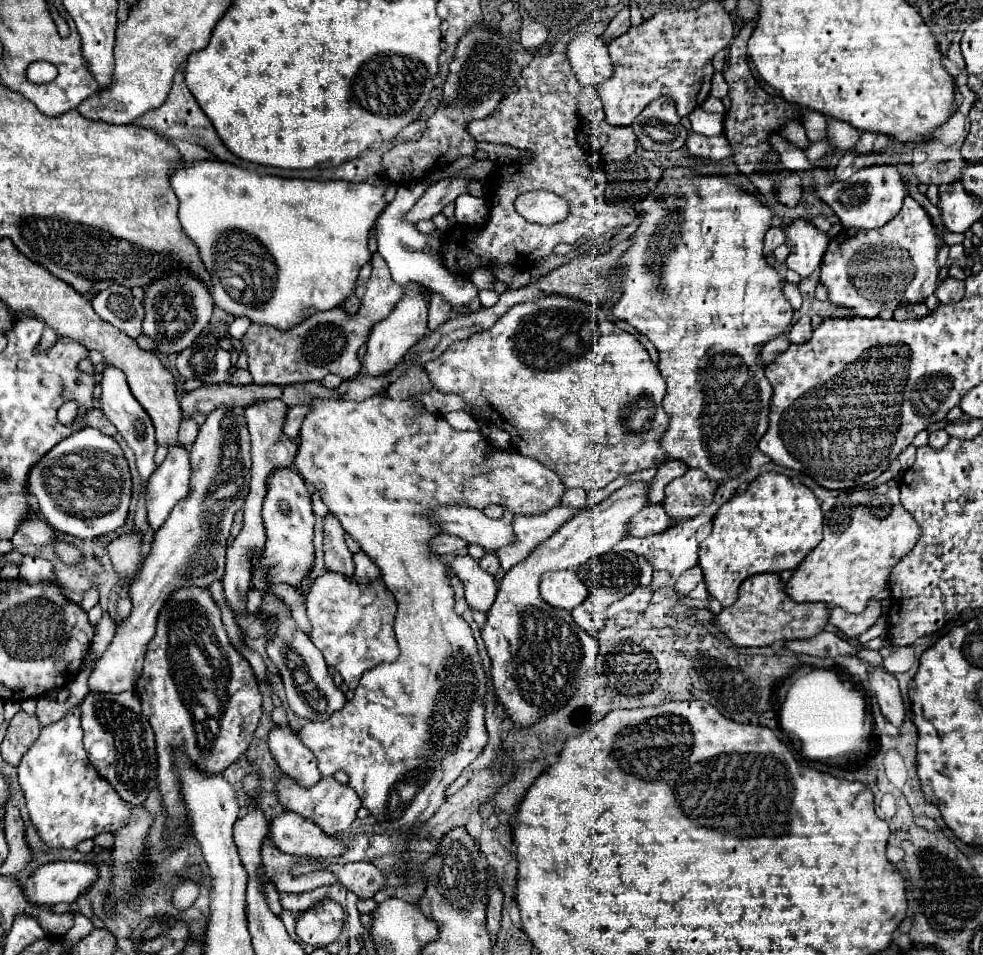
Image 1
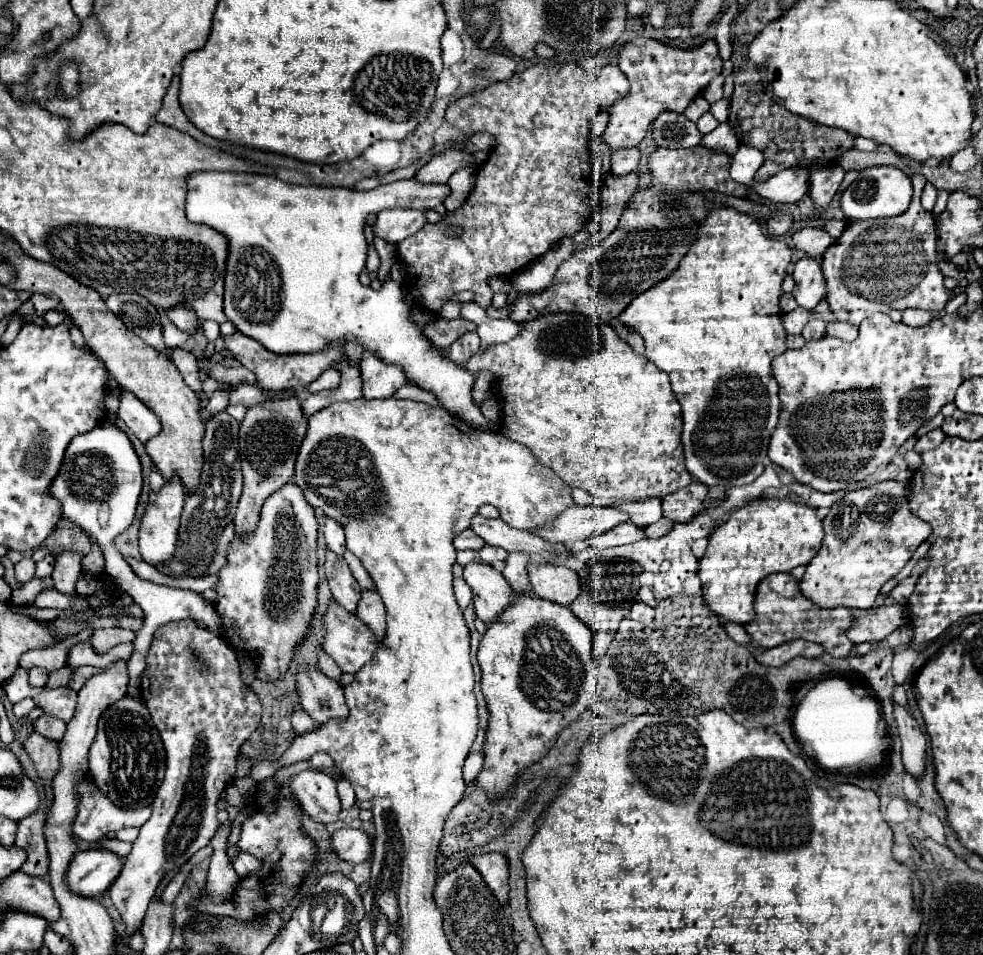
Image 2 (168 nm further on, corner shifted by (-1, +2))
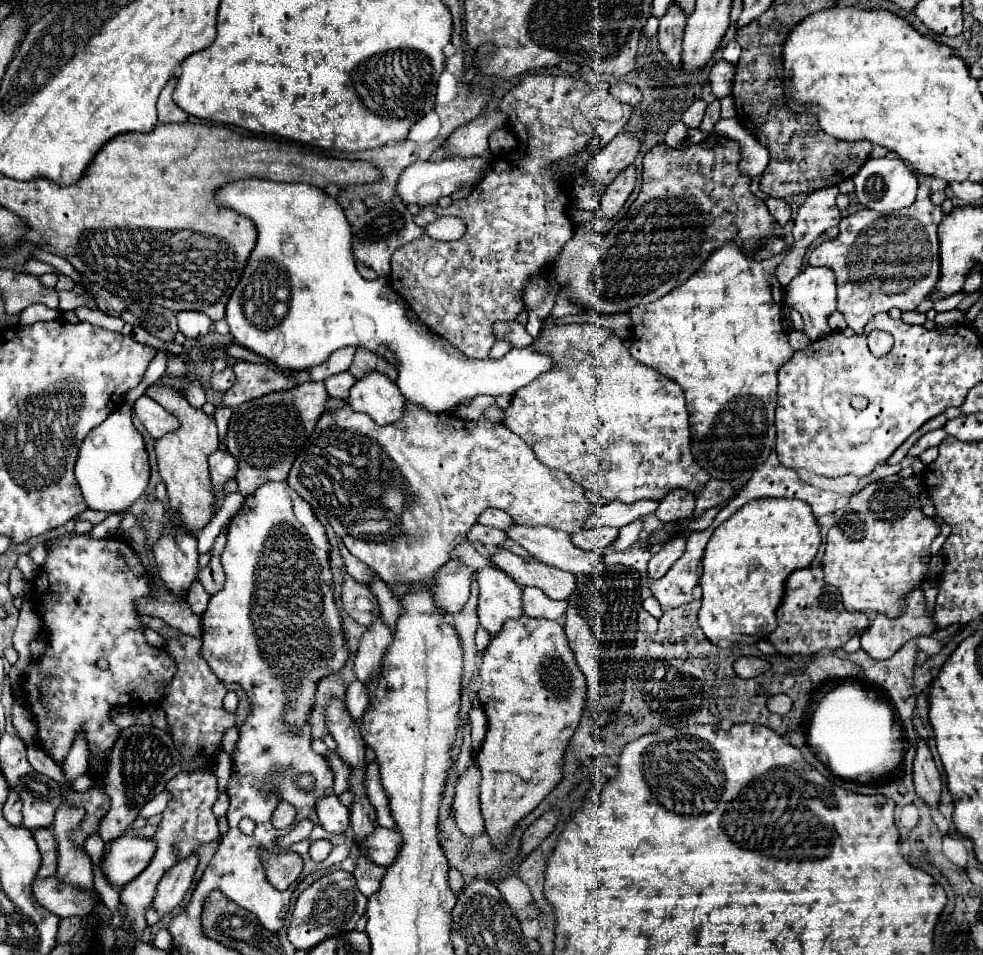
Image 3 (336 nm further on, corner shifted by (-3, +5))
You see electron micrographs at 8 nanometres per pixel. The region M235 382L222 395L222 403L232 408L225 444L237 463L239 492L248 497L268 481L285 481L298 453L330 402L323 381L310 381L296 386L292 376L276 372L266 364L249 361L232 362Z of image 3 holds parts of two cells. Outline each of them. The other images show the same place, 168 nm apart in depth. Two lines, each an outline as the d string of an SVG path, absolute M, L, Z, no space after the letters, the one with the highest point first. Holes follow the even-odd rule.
M237 360L232 365L235 372L234 385L222 394L222 403L232 409L265 394L290 390L296 386L292 376L276 372L266 364Z
M310 381L290 390L265 394L232 409L225 444L237 463L236 480L239 492L248 497L268 481L285 481L298 453L330 402L323 381Z

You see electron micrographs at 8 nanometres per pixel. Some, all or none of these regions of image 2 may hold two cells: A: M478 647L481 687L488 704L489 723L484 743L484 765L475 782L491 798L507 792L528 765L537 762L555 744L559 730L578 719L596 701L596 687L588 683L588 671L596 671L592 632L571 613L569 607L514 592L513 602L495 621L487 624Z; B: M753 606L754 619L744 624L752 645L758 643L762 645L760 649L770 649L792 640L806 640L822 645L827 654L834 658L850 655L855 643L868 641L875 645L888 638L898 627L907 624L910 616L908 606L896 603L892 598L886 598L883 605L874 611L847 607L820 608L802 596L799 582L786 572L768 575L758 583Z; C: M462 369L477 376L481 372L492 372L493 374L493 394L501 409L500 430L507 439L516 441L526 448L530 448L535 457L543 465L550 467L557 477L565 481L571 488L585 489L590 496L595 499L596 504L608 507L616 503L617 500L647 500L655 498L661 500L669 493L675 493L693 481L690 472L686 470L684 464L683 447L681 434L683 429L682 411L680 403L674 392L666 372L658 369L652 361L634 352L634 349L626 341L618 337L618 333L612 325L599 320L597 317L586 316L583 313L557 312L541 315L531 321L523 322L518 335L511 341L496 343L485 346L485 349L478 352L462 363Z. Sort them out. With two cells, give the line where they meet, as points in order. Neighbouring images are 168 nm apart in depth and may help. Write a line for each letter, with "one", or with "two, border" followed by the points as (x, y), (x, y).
A: one
B: two, border (851, 608), (850, 612), (853, 618), (851, 624), (844, 631), (847, 638), (853, 644)
C: one

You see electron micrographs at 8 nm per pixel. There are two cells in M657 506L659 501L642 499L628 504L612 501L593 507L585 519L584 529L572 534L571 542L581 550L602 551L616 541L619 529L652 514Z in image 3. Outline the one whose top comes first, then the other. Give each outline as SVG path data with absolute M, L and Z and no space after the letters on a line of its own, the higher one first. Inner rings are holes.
M642 499L637 502L624 503L619 501L607 502L593 507L588 519L585 519L584 528L623 528L635 520L641 519L647 514L652 514L659 501L654 499Z
M584 528L580 532L571 535L571 542L581 550L602 551L606 547L611 547L612 543L616 541L618 533L619 528Z

